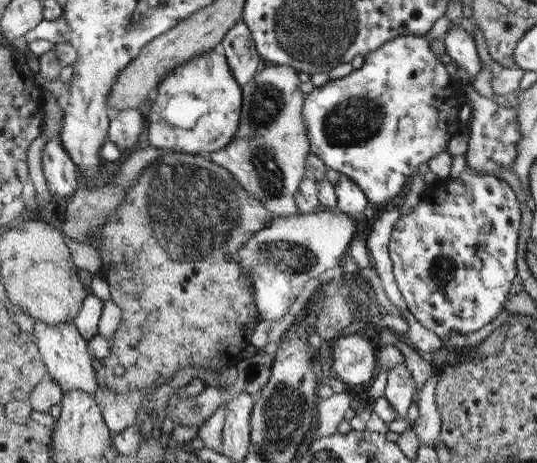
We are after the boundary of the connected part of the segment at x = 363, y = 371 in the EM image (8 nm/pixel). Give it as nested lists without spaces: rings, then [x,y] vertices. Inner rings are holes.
[[[361,335],[339,336],[332,353],[333,371],[348,385],[369,385],[378,371],[377,354],[378,349]]]

